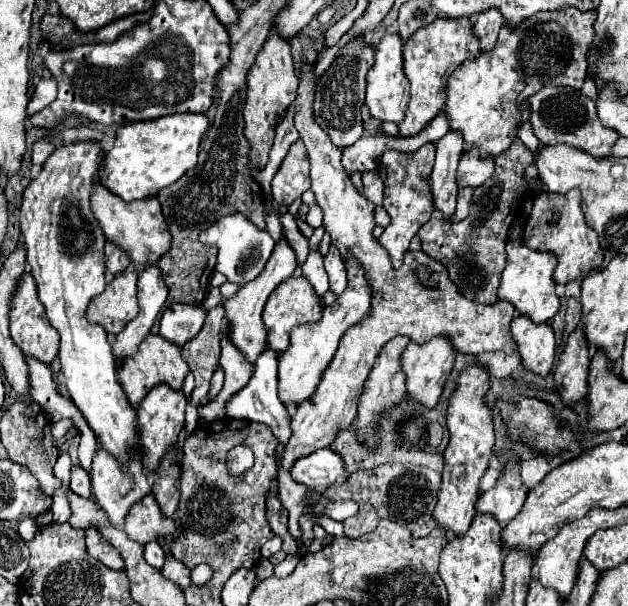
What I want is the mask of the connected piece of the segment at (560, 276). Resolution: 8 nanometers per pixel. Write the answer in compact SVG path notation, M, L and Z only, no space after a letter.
M572 188L566 194L538 194L534 198L534 208L524 228L524 244L532 250L548 250L558 256L558 266L554 272L556 284L568 284L580 276L586 276L602 266L604 250L598 244L598 234L586 224L582 212L582 194Z

